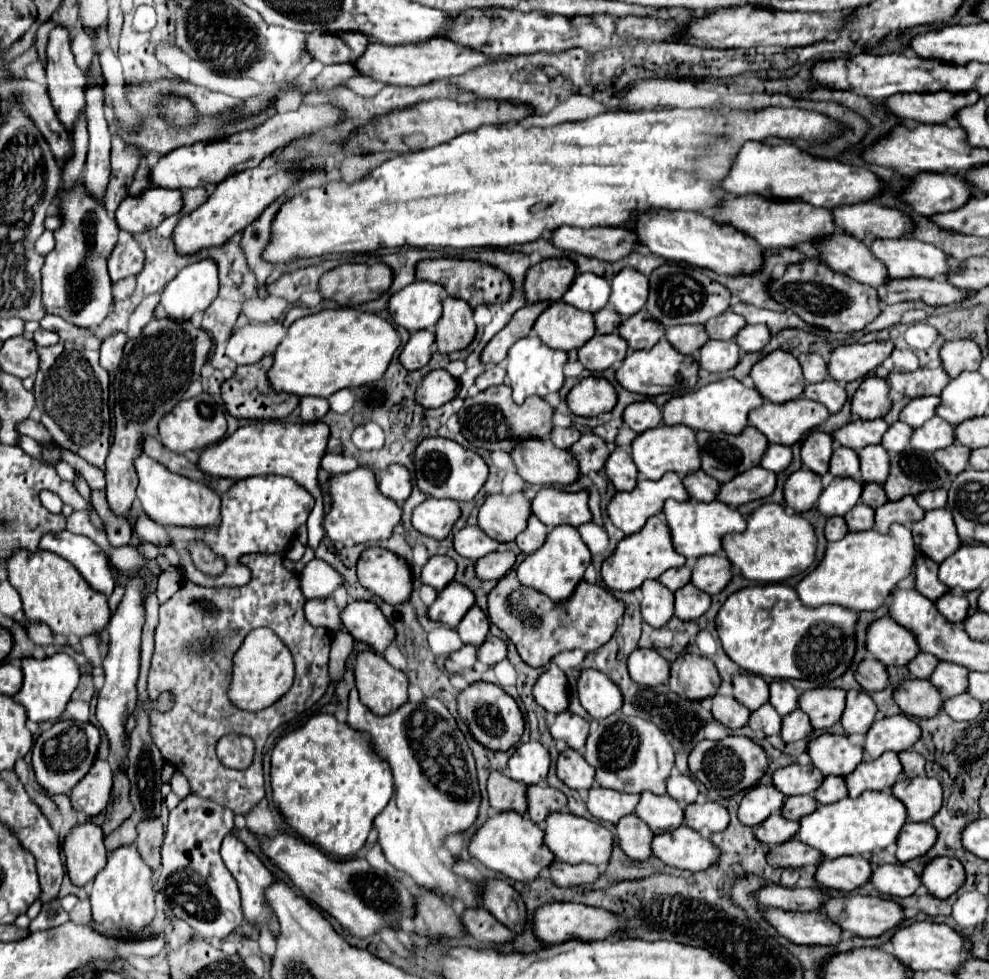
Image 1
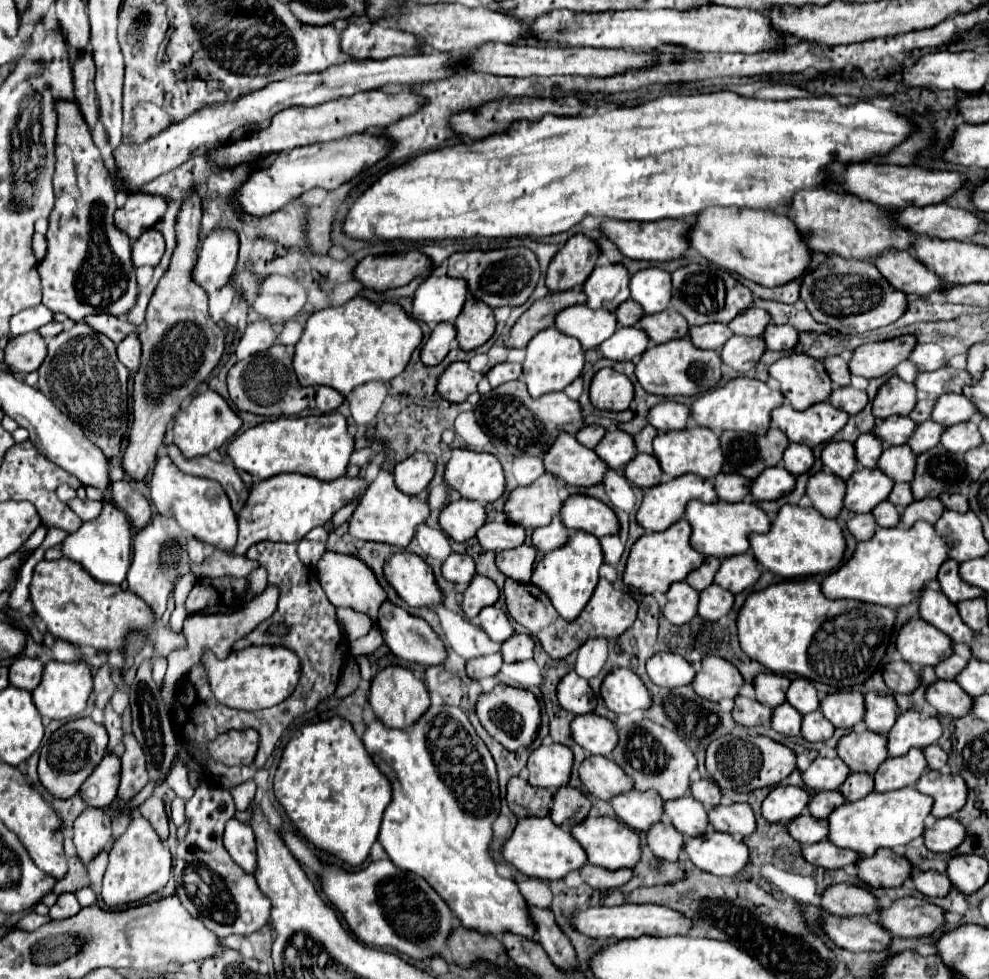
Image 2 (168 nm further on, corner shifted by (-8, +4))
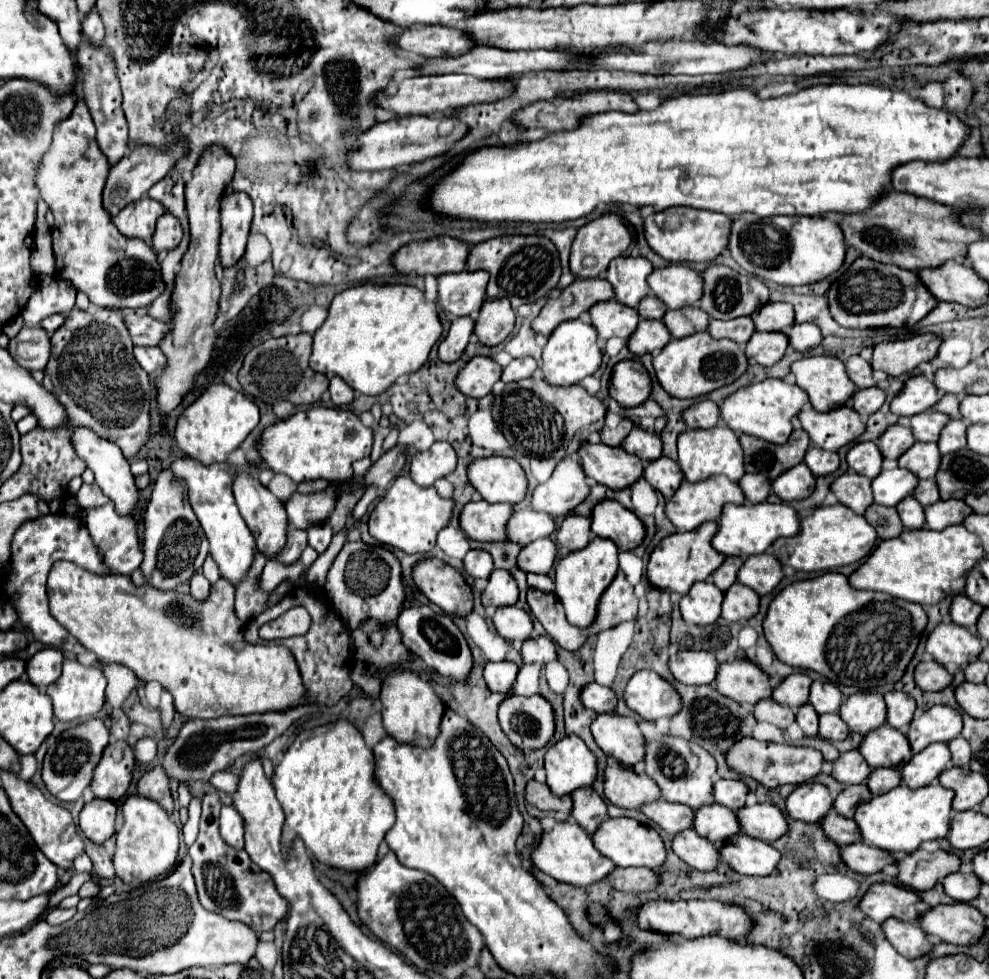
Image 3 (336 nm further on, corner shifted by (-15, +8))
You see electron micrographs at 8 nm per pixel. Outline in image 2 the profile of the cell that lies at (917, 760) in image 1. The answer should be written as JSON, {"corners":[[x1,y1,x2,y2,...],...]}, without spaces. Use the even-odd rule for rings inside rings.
{"corners":[[937,744,927,746,923,750,923,754,925,754,925,760,927,760,927,770,941,770,947,764,947,754]]}

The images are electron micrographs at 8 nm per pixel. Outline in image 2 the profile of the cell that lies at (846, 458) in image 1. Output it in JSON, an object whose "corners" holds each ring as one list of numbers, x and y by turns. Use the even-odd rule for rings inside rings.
{"corners":[[861,434,853,446,855,446,857,464,865,468,875,468,877,456,881,454,883,444,873,434]]}

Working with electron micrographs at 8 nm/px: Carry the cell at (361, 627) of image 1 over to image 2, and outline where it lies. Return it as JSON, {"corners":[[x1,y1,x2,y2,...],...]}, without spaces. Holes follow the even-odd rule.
{"corners":[[385,600,379,608,377,614,377,626,381,630,383,642,385,646,389,646,389,650,407,662,417,662,423,666,433,666,433,664,441,664,445,660,445,648,441,644,441,640,437,638,437,634,429,628,429,624,425,624,425,620,407,614,403,608,395,606,393,602]]}

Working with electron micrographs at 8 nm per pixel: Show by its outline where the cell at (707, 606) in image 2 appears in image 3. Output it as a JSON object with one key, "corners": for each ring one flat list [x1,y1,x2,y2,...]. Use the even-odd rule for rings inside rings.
{"corners":[[736,582,726,594,724,594,724,604,722,604,722,618,728,622,740,622,740,620,750,620,756,616,760,610,760,596]]}

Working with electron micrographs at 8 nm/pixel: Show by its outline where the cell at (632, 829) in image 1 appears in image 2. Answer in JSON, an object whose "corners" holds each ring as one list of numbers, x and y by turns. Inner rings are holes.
{"corners":[[657,822,645,832,645,836,647,836,649,850,657,858,663,858,663,860,669,860,669,862,679,860,679,854,681,854,685,838,671,824]]}

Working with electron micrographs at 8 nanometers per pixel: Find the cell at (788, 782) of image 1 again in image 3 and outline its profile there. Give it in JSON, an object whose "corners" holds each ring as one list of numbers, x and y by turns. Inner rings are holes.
{"corners":[[850,750,846,754,840,754,840,758,834,762,832,776,842,784,862,784,868,780,872,768,866,764,864,756,858,750]]}

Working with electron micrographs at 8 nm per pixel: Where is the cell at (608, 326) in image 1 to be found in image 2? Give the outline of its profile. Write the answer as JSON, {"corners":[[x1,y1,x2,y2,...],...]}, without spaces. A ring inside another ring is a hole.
{"corners":[[625,300,617,310,615,310,615,316,617,316,617,322,621,326,635,326,637,320,641,320,643,316,643,310,637,302,633,300]]}

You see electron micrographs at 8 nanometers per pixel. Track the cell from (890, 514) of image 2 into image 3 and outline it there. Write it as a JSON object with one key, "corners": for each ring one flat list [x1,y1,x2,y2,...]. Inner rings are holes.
{"corners":[[916,498,902,500,896,508,898,508,898,512,900,512,900,518,904,520,906,530,918,530,918,528,924,528,924,524,926,524,924,506,922,506]]}

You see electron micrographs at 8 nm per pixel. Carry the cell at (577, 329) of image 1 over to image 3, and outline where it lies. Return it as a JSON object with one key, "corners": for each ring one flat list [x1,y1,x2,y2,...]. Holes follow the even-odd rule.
{"corners":[[616,300,594,304,590,308,590,318,598,330,600,340,608,340,612,336,628,340,640,322,636,308,618,304]]}

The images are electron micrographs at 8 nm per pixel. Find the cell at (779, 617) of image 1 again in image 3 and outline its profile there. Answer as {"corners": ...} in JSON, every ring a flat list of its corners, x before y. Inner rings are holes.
{"corners":[[840,572,794,582,770,604,764,636,788,666,814,670,834,684,874,690,898,682,926,630,928,616,920,604,884,592,856,590]]}

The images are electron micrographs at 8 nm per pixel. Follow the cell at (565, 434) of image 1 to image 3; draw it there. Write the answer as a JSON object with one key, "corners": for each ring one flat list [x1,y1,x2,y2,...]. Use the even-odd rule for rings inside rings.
{"corners":[[622,418,622,420,620,420,620,424,618,424,616,428,604,428,604,430,600,432,602,442,604,442,604,444,608,444,608,446,620,446,620,444,622,444,622,440,630,434,630,430,632,430,632,428,634,428,632,420]]}

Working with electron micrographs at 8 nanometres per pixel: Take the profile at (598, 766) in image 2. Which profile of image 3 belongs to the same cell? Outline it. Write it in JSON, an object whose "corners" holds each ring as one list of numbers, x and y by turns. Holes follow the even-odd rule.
{"corners":[[616,764,606,768,604,794,612,804,620,808,640,810,644,804,660,798,660,788,650,776,636,774,632,768]]}

